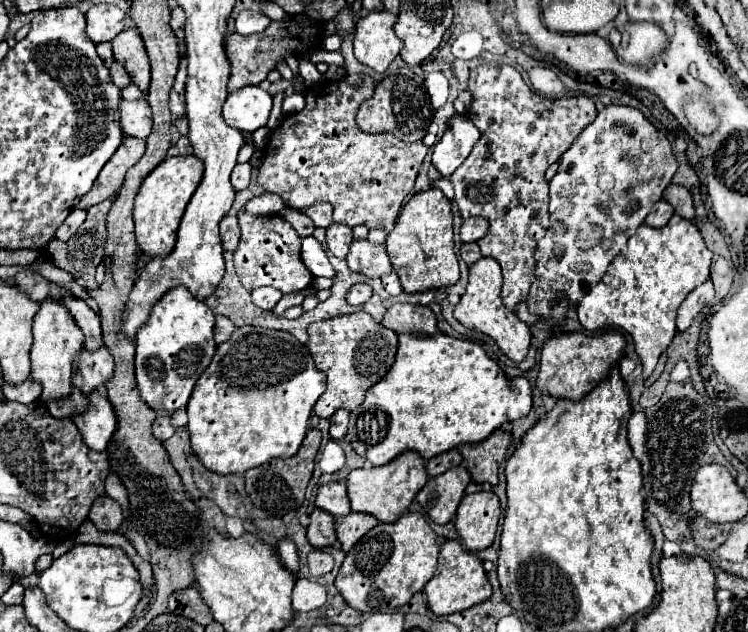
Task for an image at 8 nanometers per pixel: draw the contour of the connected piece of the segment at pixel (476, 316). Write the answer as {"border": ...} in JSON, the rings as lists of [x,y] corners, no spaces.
{"border":[[[481,257],[479,261],[473,263],[473,267],[469,267],[469,283],[467,283],[467,291],[461,295],[461,301],[455,305],[455,319],[465,325],[467,329],[475,329],[481,331],[485,335],[489,335],[491,339],[495,339],[495,343],[499,345],[499,349],[515,363],[523,361],[527,357],[529,345],[531,345],[531,331],[529,327],[517,319],[517,315],[513,315],[501,301],[501,267],[497,265],[497,261],[489,259],[489,257]]]}

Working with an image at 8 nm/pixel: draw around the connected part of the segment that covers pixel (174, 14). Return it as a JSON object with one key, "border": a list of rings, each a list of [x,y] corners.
{"border":[[[175,7],[175,9],[171,11],[171,29],[173,29],[173,33],[177,35],[179,41],[183,41],[183,37],[185,37],[183,25],[185,25],[185,15],[183,15],[183,11],[181,11],[179,7]]]}

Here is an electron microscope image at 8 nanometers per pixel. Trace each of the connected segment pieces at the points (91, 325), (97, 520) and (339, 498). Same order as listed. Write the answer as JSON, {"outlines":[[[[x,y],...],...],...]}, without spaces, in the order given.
{"outlines":[[[[57,295],[55,299],[61,299],[65,303],[69,313],[77,321],[77,325],[83,329],[83,333],[85,333],[85,349],[89,349],[89,351],[99,349],[103,345],[99,315],[81,299],[63,299],[61,295]]],[[[101,495],[97,497],[97,501],[93,501],[89,519],[101,531],[117,531],[123,521],[123,511],[115,499],[111,499],[109,495]]],[[[343,481],[321,485],[319,491],[317,491],[315,503],[317,503],[317,507],[331,513],[333,517],[341,517],[341,515],[347,515],[351,511],[349,497],[347,497],[347,487],[345,487]]]]}

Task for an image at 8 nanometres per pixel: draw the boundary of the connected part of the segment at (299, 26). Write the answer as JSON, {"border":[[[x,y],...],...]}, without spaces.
{"border":[[[285,15],[281,21],[271,21],[263,33],[227,35],[225,49],[231,61],[231,77],[227,89],[237,91],[245,85],[259,85],[263,79],[267,79],[267,73],[277,67],[277,63],[285,61],[285,55],[295,55],[295,57],[311,55],[323,45],[323,41],[325,41],[323,21],[315,23],[315,19],[311,19],[309,15]]]}

